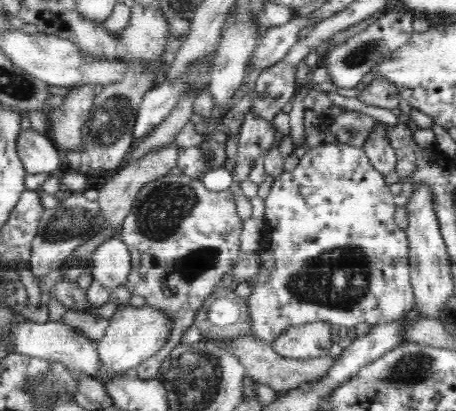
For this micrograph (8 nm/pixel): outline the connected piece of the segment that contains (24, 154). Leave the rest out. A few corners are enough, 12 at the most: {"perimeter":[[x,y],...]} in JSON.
{"perimeter":[[28,125],[17,154],[28,174],[51,174],[65,160],[55,142]]}

